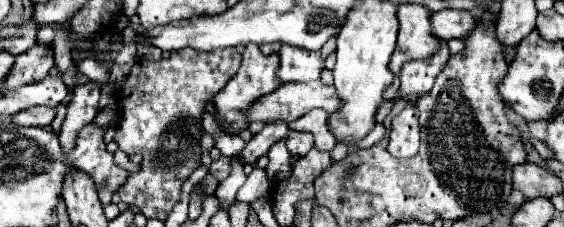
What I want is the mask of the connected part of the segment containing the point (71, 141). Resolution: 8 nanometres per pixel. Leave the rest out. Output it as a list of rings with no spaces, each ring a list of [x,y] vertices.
[[[95,82],[73,86],[71,102],[67,104],[67,116],[59,134],[59,144],[63,144],[63,152],[71,152],[71,148],[75,148],[75,136],[79,134],[79,128],[91,124],[97,116],[99,96],[101,86]]]

